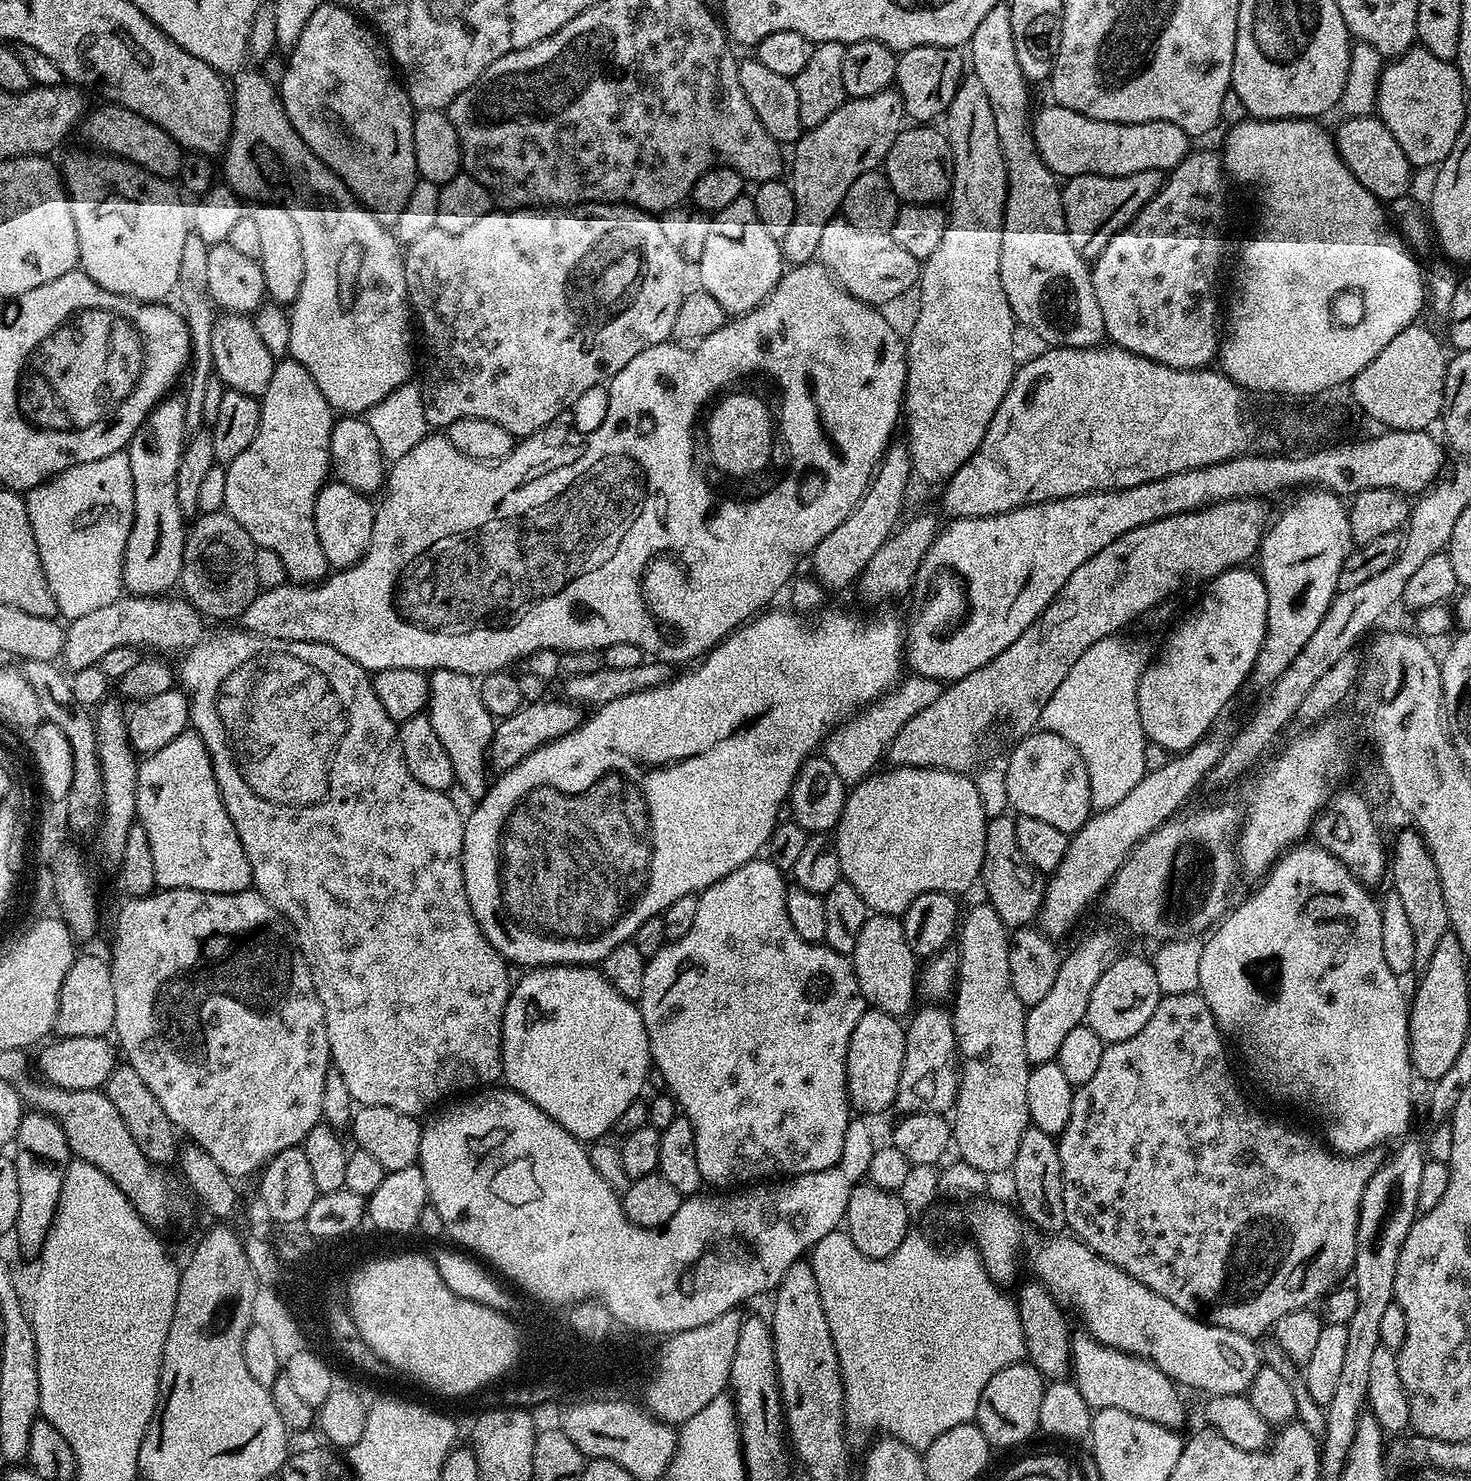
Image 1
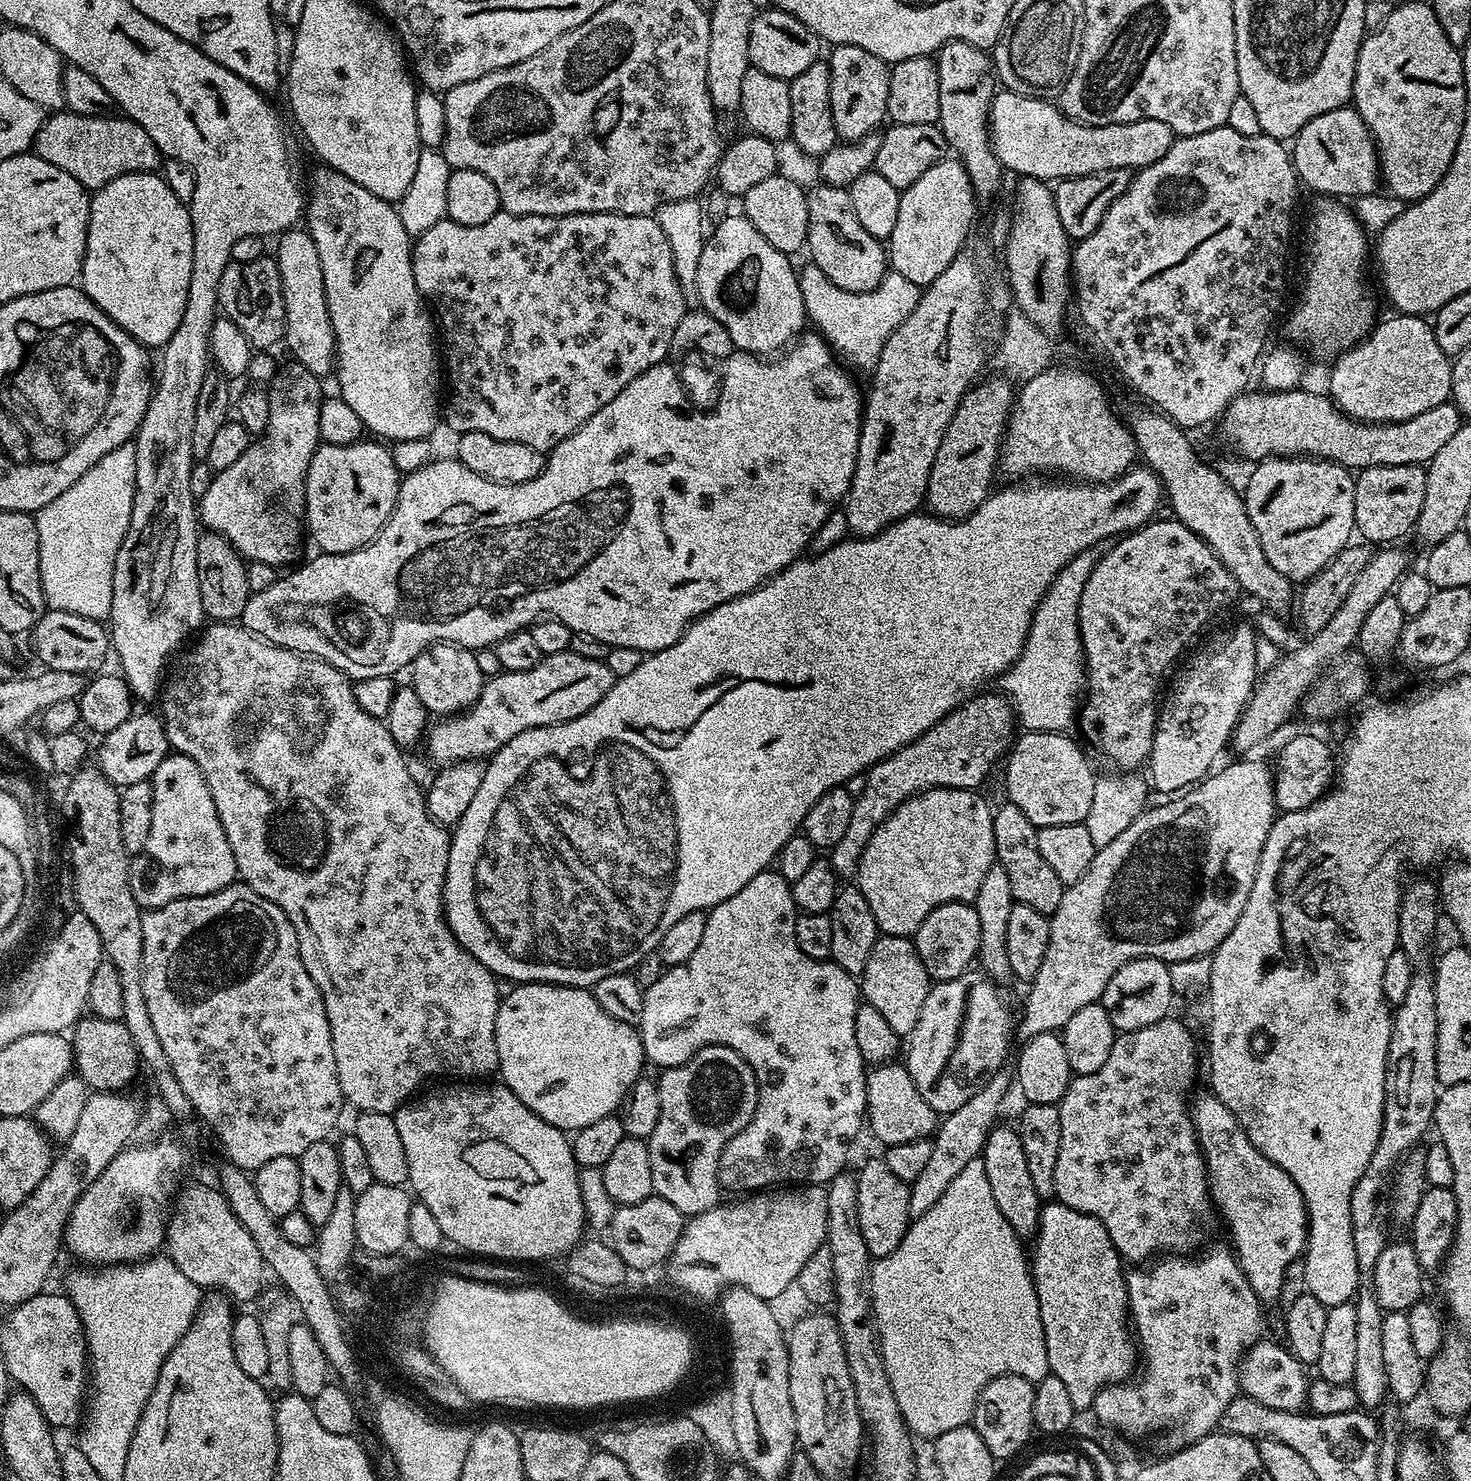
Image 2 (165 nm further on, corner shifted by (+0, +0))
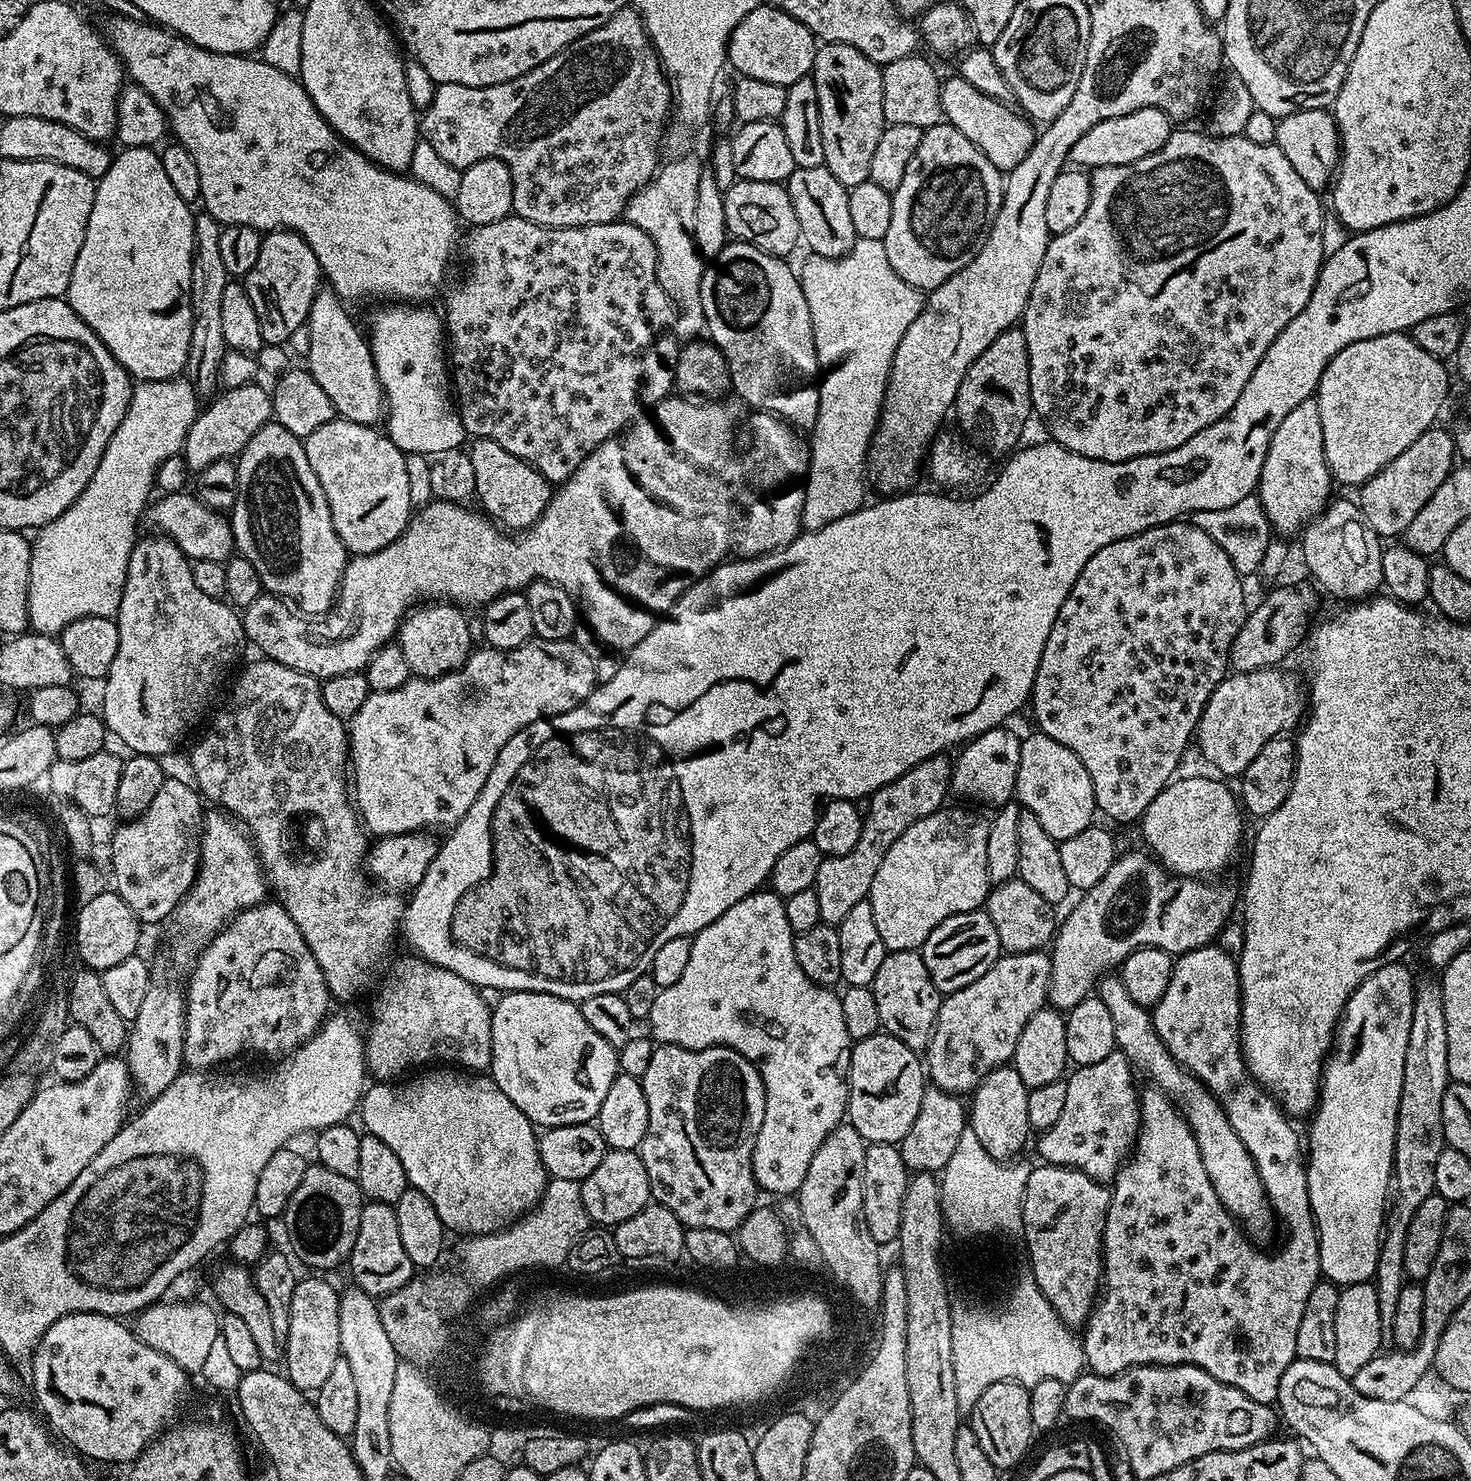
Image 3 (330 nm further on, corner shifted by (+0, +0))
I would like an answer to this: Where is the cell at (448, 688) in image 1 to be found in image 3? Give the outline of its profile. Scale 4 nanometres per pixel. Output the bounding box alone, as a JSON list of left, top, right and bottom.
[398,602,474,680]

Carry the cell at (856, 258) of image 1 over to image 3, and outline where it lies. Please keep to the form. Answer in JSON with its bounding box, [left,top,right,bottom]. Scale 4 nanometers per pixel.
[786,166,858,258]

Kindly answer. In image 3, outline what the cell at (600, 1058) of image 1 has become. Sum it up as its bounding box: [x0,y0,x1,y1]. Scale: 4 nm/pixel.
[490,992,621,1128]

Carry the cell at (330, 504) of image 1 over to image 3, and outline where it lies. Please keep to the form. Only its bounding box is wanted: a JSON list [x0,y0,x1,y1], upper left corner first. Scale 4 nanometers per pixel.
[303,418,414,556]

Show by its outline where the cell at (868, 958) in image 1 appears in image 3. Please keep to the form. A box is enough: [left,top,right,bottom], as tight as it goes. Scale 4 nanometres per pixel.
[870,951,942,1053]

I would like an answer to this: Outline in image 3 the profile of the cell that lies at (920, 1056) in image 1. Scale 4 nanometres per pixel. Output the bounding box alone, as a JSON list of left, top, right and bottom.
[926,951,1052,1094]

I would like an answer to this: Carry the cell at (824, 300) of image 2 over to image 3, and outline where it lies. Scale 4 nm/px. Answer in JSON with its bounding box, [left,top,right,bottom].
[798,238,925,532]

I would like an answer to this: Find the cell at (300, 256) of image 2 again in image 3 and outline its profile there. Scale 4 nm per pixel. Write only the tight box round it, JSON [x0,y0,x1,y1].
[306,287,386,425]

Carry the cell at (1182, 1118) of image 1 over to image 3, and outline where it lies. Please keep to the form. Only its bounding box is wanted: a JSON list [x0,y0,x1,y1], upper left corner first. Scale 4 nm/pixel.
[1036,1050,1140,1182]

